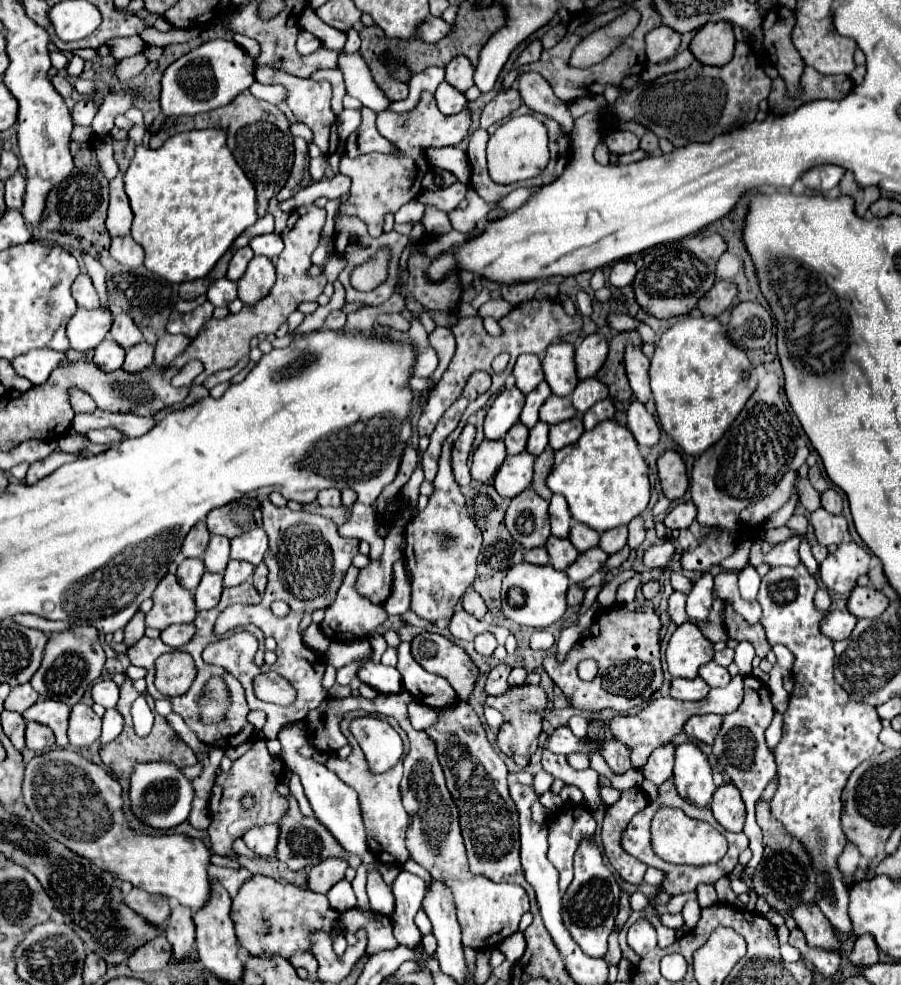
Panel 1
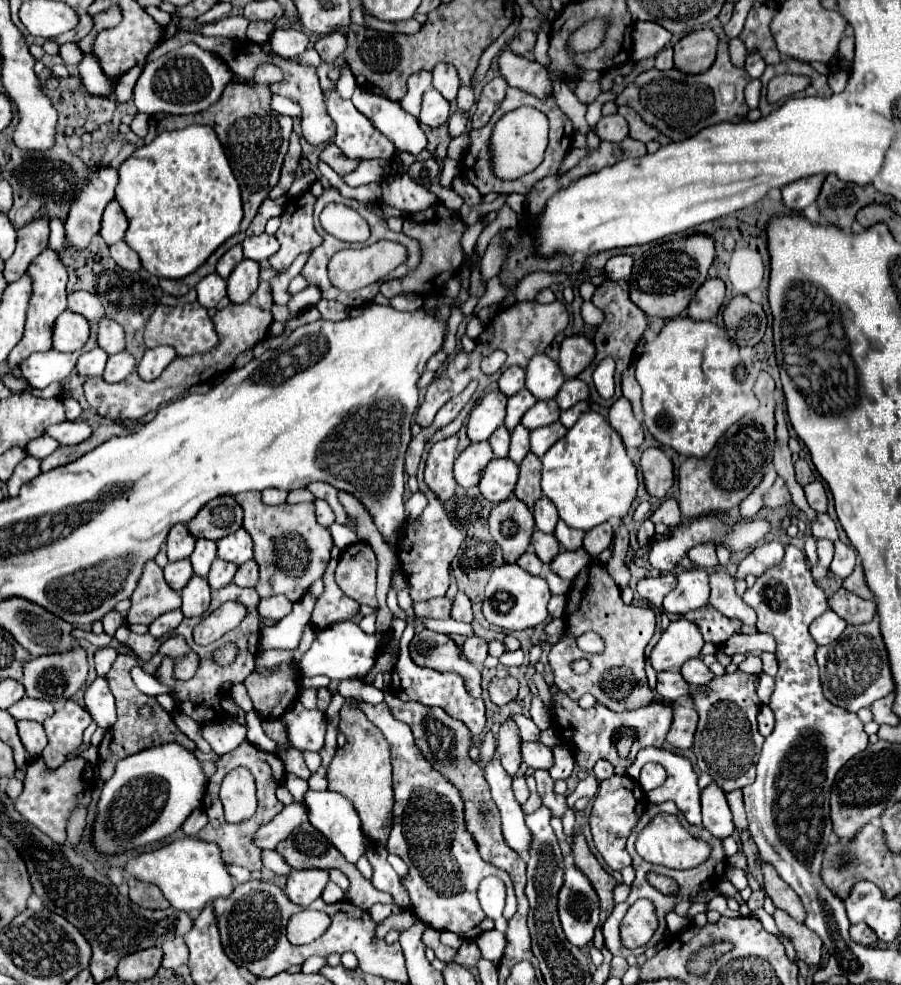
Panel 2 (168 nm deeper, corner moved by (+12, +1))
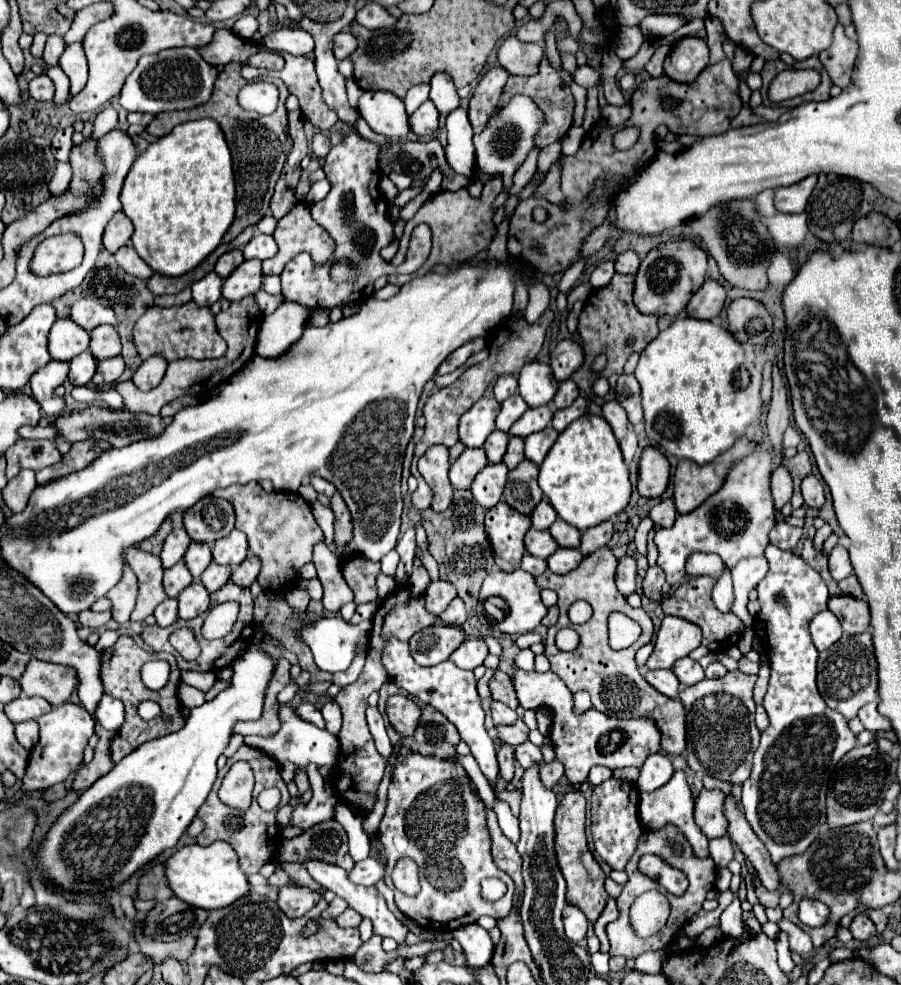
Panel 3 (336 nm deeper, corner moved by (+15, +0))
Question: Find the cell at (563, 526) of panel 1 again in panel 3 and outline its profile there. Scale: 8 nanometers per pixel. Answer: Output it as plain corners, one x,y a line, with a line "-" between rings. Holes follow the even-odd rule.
542,500
536,508
534,508
534,512
532,512
532,526
536,528
536,530
548,530
552,524
554,524
554,520
558,518
558,514
556,514
556,510
550,506
550,502
548,500

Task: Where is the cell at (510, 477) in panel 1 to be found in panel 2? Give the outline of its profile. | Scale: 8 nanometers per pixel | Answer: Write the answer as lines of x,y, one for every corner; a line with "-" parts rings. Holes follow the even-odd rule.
509,457
491,459
489,467
483,471
483,477
479,481
481,495
491,503
501,503
509,499
513,495
517,475
519,475
519,467

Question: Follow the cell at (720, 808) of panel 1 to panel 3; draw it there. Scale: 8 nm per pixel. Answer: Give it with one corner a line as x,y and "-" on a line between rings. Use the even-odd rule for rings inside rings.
702,788
702,792
696,796
696,810
694,810
694,818
696,824
700,826
700,830
708,836
708,838
720,838
728,834
728,820
724,816
724,800
726,794
720,790
706,790

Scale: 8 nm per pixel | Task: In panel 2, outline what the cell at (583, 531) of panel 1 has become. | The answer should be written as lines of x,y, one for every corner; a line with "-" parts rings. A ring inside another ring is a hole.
559,521
557,527
555,527
555,537
559,539
559,543
561,543
563,549
573,551
573,549
577,549
577,547
583,545
585,531
581,531
581,529
571,529
571,527
567,527
563,521

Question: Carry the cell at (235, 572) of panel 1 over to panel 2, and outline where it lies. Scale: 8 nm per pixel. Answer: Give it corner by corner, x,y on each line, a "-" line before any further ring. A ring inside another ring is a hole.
215,559
211,565
211,571
207,575
207,581
211,585
211,589
221,589
225,585
229,585
233,581
233,575
237,571
235,563
227,563
223,559

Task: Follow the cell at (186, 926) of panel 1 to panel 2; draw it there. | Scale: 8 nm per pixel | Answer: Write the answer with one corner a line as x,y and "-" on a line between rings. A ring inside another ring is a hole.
183,937
179,939
171,939
167,943
163,943
163,963
161,967
165,969
179,969
181,965
187,963
187,945
183,943

